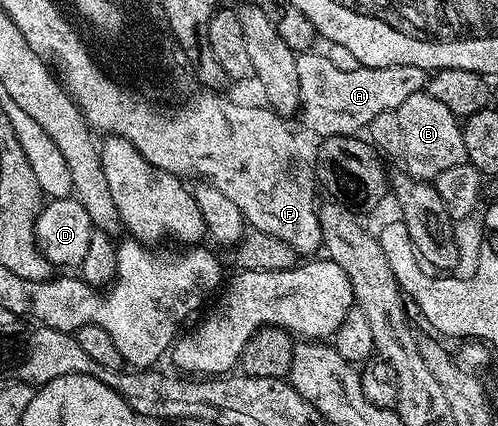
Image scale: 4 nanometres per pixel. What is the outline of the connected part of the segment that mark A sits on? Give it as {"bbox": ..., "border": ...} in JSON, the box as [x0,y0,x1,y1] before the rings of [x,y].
{"bbox":[295,51,428,138],"border":[[[318,51],[300,52],[295,57],[297,62],[297,78],[299,79],[299,107],[301,109],[301,117],[303,116],[303,124],[311,132],[316,132],[316,137],[326,138],[329,136],[354,136],[362,133],[373,122],[373,118],[377,118],[377,114],[382,112],[394,112],[396,108],[401,106],[401,102],[405,102],[405,98],[409,98],[412,94],[424,91],[427,86],[428,73],[424,69],[417,66],[385,66],[384,68],[365,68],[360,66],[357,70],[337,70],[337,66],[333,66],[333,62],[329,62],[329,58],[325,58]]]}

